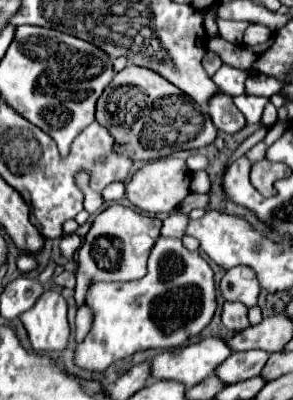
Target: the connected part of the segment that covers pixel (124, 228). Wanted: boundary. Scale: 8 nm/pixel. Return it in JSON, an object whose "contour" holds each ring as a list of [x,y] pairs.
{"contour":[[[111,205],[101,211],[93,223],[89,233],[85,235],[85,243],[79,249],[79,267],[75,271],[77,285],[75,285],[75,301],[77,307],[85,303],[85,293],[91,281],[133,281],[141,279],[147,273],[147,257],[155,241],[159,239],[161,221],[157,217],[149,217],[137,213],[123,205]]]}

